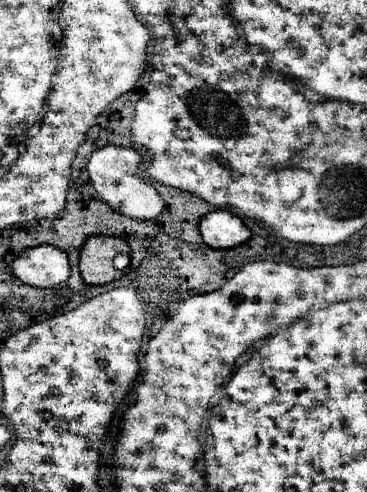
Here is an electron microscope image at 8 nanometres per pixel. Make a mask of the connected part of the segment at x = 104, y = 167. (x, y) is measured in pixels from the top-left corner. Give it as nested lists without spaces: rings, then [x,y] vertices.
[[[106,145],[92,153],[88,161],[88,175],[98,195],[112,209],[134,219],[156,219],[164,211],[164,205],[162,205],[162,197],[158,195],[158,191],[140,177],[142,163],[144,163],[144,157],[140,155],[140,151],[118,147],[118,145]]]

